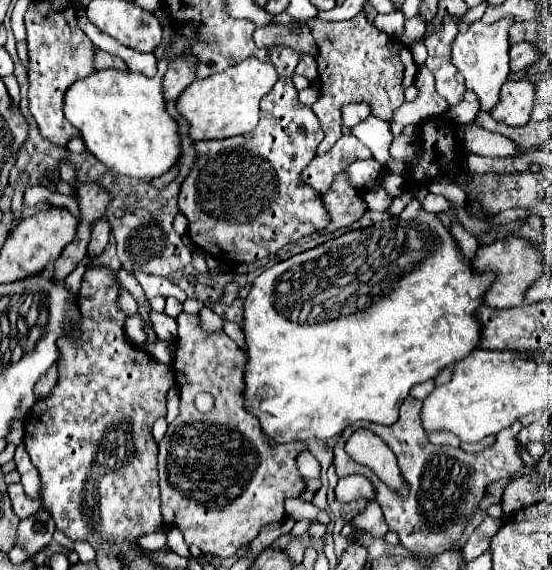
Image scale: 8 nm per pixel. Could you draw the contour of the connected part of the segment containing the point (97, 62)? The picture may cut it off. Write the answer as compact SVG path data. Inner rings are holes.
M95 48L95 56L93 56L93 68L95 70L103 70L103 68L117 68L117 70L127 70L125 62L121 62L121 58L111 56L99 48Z

